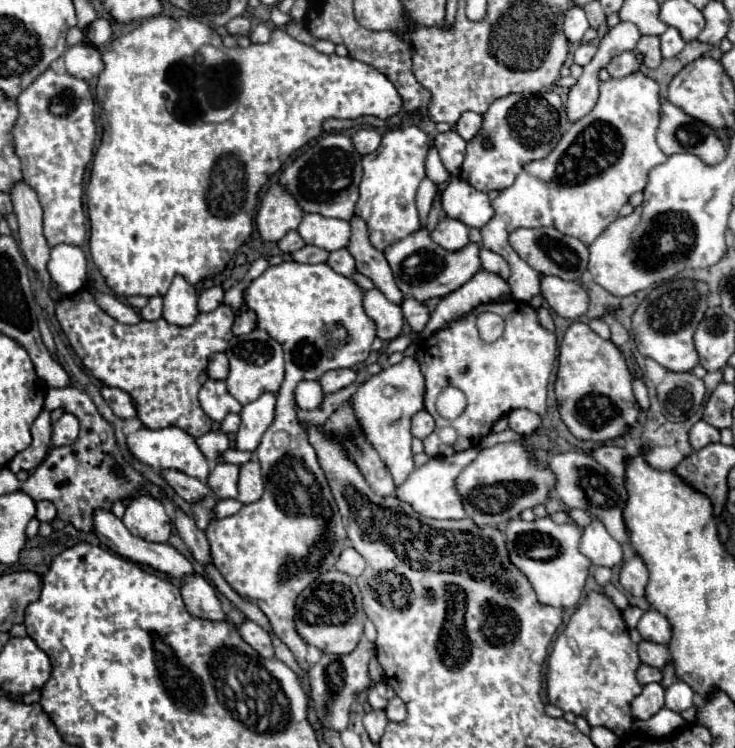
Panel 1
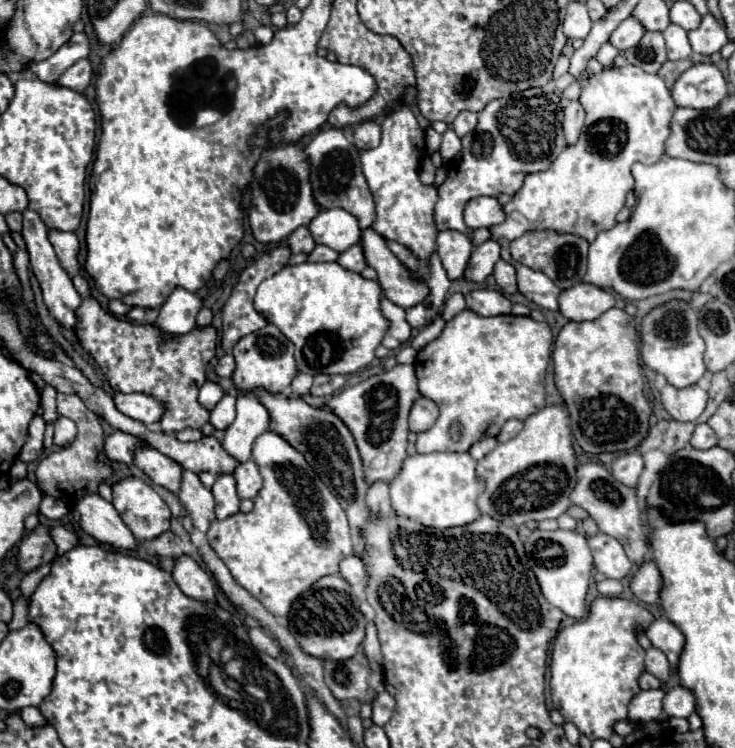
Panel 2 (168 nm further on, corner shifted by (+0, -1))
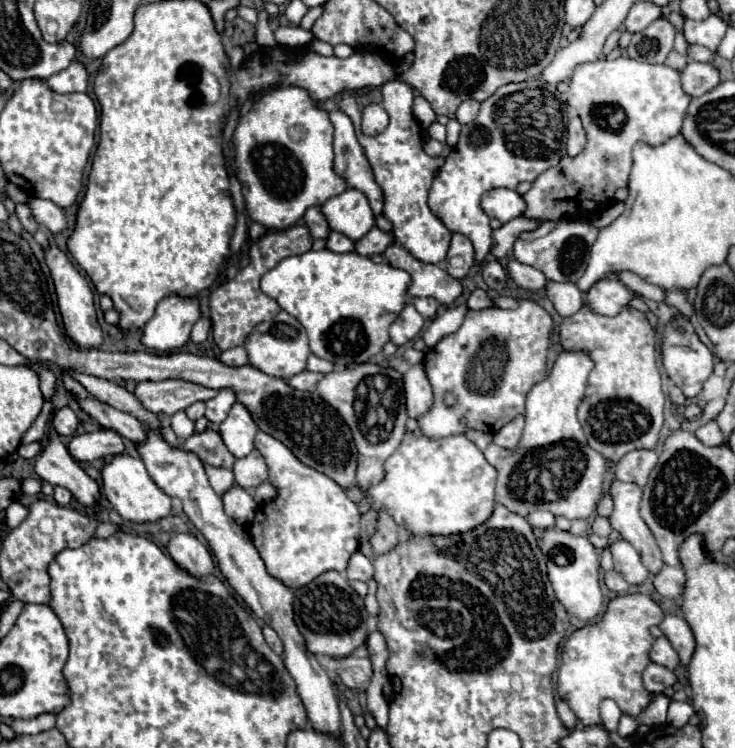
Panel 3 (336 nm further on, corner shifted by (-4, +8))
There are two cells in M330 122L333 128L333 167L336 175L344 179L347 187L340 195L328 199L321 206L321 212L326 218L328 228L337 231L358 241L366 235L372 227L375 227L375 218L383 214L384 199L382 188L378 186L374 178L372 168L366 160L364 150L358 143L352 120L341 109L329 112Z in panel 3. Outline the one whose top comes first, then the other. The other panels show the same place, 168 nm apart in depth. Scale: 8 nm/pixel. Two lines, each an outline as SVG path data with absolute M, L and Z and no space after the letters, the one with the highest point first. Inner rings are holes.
M339 108L330 111L329 118L333 128L334 171L336 175L344 179L347 189L357 189L357 191L365 195L368 203L371 204L374 218L378 218L380 214L383 214L384 199L382 188L376 183L372 168L370 168L366 160L364 150L362 150L362 146L358 143L352 120Z
M346 189L340 195L328 199L321 206L328 228L358 241L375 227L371 204L357 189Z

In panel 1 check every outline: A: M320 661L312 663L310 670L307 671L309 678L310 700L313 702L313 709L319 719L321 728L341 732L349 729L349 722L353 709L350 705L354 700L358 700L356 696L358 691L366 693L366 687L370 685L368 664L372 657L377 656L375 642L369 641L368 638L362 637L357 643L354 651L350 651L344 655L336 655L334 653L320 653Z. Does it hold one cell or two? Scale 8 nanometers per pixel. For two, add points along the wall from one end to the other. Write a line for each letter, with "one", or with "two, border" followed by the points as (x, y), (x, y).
A: one

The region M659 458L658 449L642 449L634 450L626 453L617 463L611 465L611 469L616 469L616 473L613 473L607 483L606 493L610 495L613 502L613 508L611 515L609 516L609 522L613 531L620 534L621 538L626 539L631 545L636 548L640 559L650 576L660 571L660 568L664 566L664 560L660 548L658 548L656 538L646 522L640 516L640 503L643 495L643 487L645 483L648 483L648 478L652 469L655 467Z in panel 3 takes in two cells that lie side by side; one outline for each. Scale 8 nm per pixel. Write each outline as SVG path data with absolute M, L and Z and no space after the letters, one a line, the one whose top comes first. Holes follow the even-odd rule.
M658 449L634 450L626 453L617 463L611 465L616 469L613 477L620 481L632 482L643 488L648 483L648 478L659 458Z
M611 477L612 483L610 483L610 479L607 483L606 493L610 495L610 498L613 502L613 508L611 515L609 516L609 522L613 531L616 531L620 534L621 538L626 539L626 541L630 542L631 545L636 548L638 551L638 555L640 555L640 559L650 576L660 571L660 568L664 566L664 560L662 557L662 553L660 552L660 548L658 548L656 538L646 522L640 516L640 503L643 495L643 488L640 488L632 482L620 481L620 479Z

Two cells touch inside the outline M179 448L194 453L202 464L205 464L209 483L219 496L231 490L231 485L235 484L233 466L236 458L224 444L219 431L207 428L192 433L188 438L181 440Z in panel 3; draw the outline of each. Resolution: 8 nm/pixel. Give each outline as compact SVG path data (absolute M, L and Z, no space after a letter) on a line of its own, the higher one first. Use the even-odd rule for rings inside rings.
M209 428L192 433L188 438L181 440L179 448L197 455L202 464L233 470L236 462L236 458L224 444L220 432Z
M205 464L205 471L213 491L219 496L231 490L231 485L235 484L234 473L231 469Z

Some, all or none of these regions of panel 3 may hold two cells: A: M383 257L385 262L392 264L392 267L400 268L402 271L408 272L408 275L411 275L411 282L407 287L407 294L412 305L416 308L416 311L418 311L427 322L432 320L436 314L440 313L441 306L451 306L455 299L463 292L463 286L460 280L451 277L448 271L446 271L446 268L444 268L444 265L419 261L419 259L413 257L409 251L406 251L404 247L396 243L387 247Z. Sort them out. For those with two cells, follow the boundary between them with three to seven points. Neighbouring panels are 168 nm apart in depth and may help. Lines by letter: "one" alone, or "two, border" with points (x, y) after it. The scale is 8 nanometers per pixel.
A: two, border (410, 299), (412, 297), (431, 296), (441, 305)

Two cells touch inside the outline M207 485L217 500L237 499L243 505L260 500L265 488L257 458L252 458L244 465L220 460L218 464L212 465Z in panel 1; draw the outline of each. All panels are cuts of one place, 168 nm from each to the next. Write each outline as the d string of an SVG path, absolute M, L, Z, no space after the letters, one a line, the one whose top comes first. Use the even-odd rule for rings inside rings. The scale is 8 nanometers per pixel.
M257 458L241 465L238 478L238 498L243 505L260 500L265 488L261 464Z
M221 460L218 464L212 465L207 485L217 500L238 498L240 467L241 465L226 463Z

